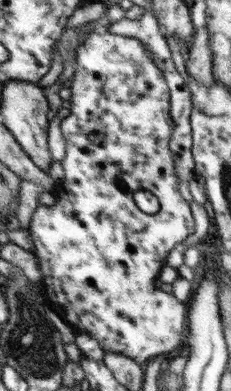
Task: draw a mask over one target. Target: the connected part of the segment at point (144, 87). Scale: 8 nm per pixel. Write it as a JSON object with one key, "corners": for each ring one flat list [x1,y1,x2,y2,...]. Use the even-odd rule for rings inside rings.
{"corners":[[106,31,104,34,90,32,85,36,84,42,76,48,76,62,74,62,74,72,66,86,70,90,69,116,61,120,59,130,65,140,65,155,60,161,63,168,64,179,54,180,52,191,62,188,60,201,53,205,45,206,38,204,31,215,27,227,28,234,34,245,34,253,38,272,40,272,39,282,36,285,44,298,46,305,52,309,59,318,75,330,81,330,90,338,98,341,100,348,105,352,115,352,135,360,137,363,145,362,156,355,170,355,173,350,177,350,186,337,186,304,176,300,171,293,164,294,163,289,154,288,154,280,158,278,160,268,164,266,164,258,168,250,172,250,178,242,182,242,188,234,192,234,192,216,188,210,188,204,182,200,182,196,176,190,176,177,174,165,168,148,168,138,172,132,172,118,169,111,169,88,165,83,162,71,152,62,150,54,146,52,144,44,134,37,114,34],[136,190,148,190,156,196,159,204,158,210,154,214,146,214,134,203,132,194]]}

